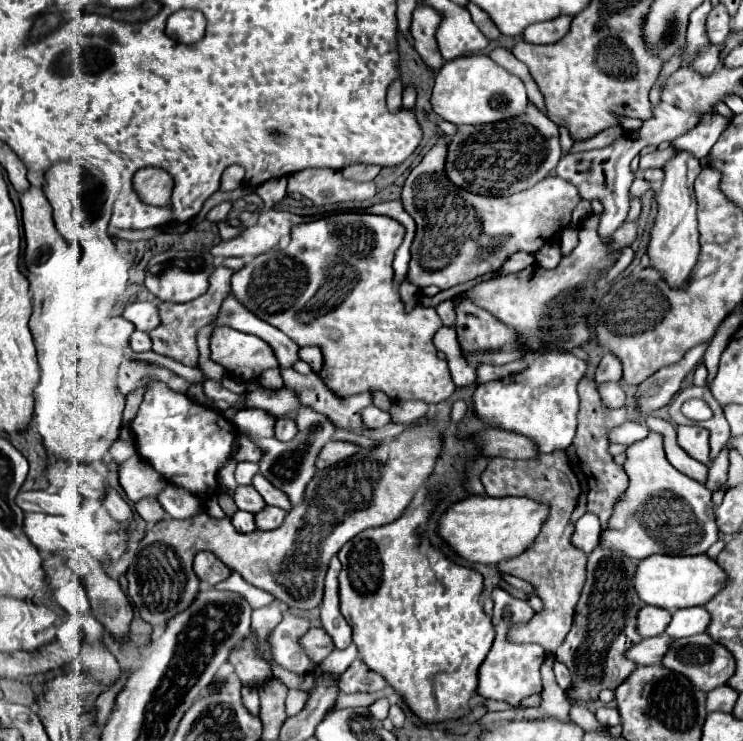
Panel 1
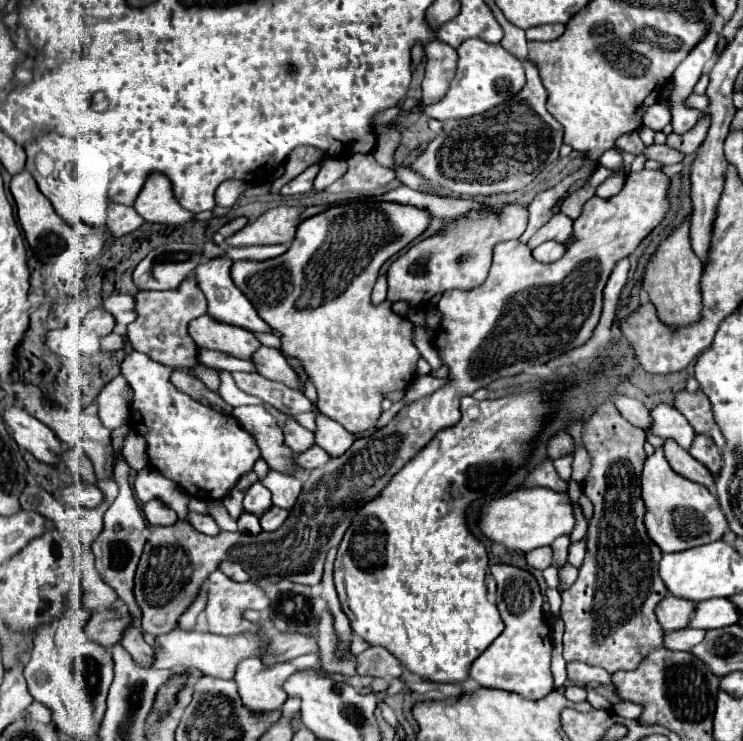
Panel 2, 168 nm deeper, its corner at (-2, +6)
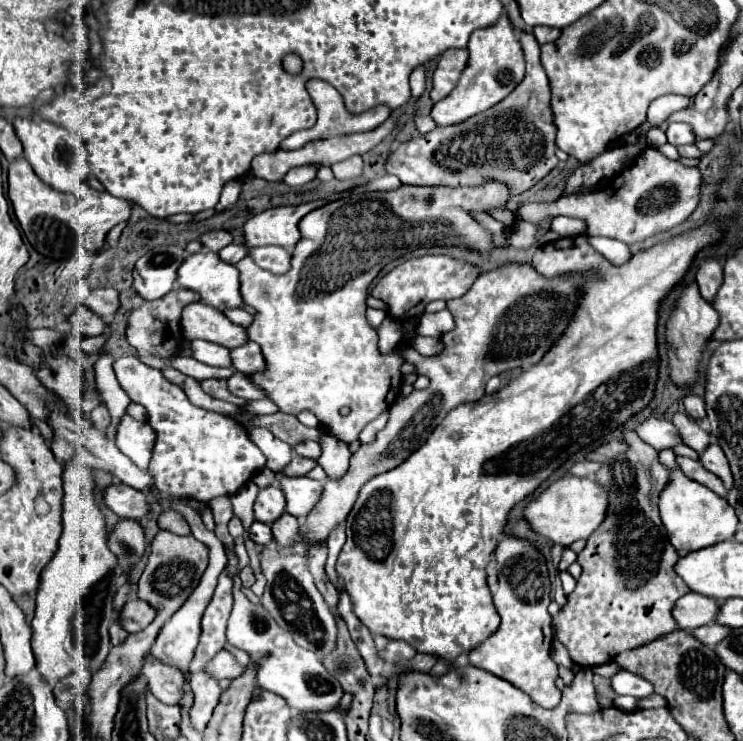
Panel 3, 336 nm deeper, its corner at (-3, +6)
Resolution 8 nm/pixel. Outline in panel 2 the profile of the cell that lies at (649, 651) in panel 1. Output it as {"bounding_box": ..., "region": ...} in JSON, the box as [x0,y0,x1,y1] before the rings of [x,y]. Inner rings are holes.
{"bounding_box":[663,628,705,652],"region":[[[681,628],[675,632],[669,632],[663,636],[663,648],[681,652],[693,648],[693,644],[699,644],[705,636],[705,630],[693,630],[693,628]]]}

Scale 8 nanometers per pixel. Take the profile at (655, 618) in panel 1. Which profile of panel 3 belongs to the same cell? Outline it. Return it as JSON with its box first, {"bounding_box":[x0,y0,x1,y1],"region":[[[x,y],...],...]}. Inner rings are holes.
{"bounding_box":[674,592,718,630],"region":[[[688,592],[686,596],[682,596],[676,606],[674,606],[674,618],[678,622],[680,628],[686,630],[694,630],[698,626],[710,624],[716,620],[718,614],[718,602],[714,598],[696,594],[696,592]]]}

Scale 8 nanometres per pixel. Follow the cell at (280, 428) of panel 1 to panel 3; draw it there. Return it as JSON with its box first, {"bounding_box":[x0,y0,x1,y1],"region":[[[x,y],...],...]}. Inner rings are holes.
{"bounding_box":[294,444,322,460],"region":[[[298,444],[298,446],[294,446],[294,450],[296,450],[300,456],[312,458],[312,460],[318,460],[320,454],[322,454],[320,444]]]}

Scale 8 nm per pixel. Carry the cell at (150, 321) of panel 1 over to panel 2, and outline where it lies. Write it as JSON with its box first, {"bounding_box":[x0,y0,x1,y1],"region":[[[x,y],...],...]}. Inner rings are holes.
{"bounding_box":[103,294,137,328],"region":[[[115,294],[109,296],[103,302],[103,308],[107,312],[111,312],[117,320],[117,328],[127,328],[131,322],[135,322],[137,312],[135,312],[135,298],[127,296],[127,294]]]}

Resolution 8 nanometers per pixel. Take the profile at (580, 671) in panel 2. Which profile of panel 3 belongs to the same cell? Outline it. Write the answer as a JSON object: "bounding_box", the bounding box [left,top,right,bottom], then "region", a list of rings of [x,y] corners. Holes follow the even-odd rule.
{"bounding_box":[610,670,654,698],"region":[[[626,670],[612,676],[610,682],[612,682],[612,688],[616,690],[616,694],[632,694],[632,696],[642,696],[642,698],[654,694],[654,686],[650,682],[646,682],[644,678],[636,676],[636,674],[630,674]]]}

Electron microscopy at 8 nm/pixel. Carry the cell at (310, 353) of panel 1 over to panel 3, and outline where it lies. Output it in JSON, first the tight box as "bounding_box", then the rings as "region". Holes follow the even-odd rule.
{"bounding_box":[318,432,350,478],"region":[[[326,432],[326,444],[320,446],[322,446],[322,456],[318,458],[318,464],[326,470],[328,478],[338,478],[342,470],[348,470],[348,464],[336,464],[336,460],[346,462],[350,458],[348,444],[342,444],[342,440],[334,440],[334,436]]]}

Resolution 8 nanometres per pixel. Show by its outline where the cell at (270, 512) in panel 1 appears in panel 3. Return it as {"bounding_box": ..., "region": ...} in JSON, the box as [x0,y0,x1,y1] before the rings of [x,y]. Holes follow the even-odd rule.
{"bounding_box":[272,514,298,548],"region":[[[284,514],[272,524],[272,534],[274,540],[280,548],[292,548],[298,538],[298,518]]]}

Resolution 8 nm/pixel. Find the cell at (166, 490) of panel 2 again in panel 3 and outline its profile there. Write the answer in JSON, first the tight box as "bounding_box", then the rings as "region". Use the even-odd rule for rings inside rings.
{"bounding_box":[150,496,228,672],"region":[[[160,496],[158,502],[160,502],[166,510],[182,512],[182,516],[186,516],[186,520],[188,520],[188,524],[190,524],[190,528],[192,528],[192,536],[210,548],[210,564],[208,564],[208,568],[206,568],[206,572],[204,572],[200,584],[198,584],[196,590],[190,594],[190,598],[182,604],[182,608],[162,626],[162,630],[160,630],[160,634],[158,634],[156,642],[154,642],[154,646],[152,646],[152,650],[150,650],[150,654],[152,654],[156,660],[160,660],[162,664],[174,666],[174,668],[178,668],[178,670],[184,672],[184,670],[188,670],[188,666],[190,666],[190,662],[192,662],[192,658],[194,658],[194,650],[196,650],[198,640],[200,640],[200,620],[202,620],[202,614],[204,614],[206,606],[208,606],[210,600],[212,600],[212,594],[214,594],[214,588],[216,588],[216,580],[218,580],[220,572],[226,568],[228,558],[226,558],[226,552],[224,552],[222,542],[216,538],[214,532],[208,532],[208,530],[206,530],[206,526],[202,524],[202,518],[200,518],[190,506],[186,506],[182,500],[172,502],[168,496]]]}

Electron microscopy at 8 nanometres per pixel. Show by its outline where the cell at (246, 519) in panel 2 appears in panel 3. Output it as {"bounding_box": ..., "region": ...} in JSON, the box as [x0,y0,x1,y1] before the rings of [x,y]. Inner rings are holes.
{"bounding_box":[250,522,272,546],"region":[[[254,522],[252,524],[252,528],[250,528],[250,536],[252,536],[252,540],[256,542],[256,544],[260,544],[260,546],[266,546],[266,544],[270,544],[272,542],[272,530],[270,530],[270,526],[268,524],[262,524],[262,522]]]}

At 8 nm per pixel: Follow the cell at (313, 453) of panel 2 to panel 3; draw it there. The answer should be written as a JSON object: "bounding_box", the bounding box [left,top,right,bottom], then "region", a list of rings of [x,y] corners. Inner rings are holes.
{"bounding_box":[282,452,318,476],"region":[[[294,452],[290,464],[282,470],[282,474],[284,474],[284,476],[306,476],[316,464],[318,464],[318,462],[314,462],[314,460],[306,460],[306,458],[300,458],[300,456]]]}

